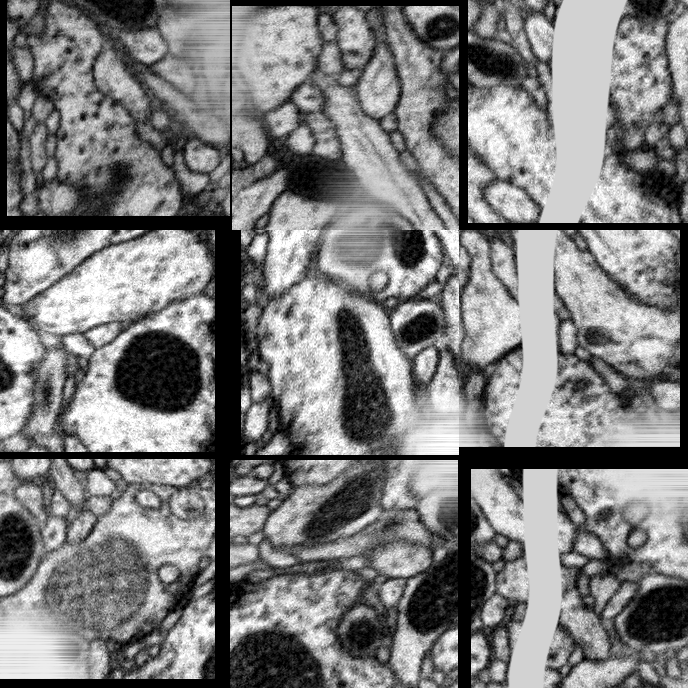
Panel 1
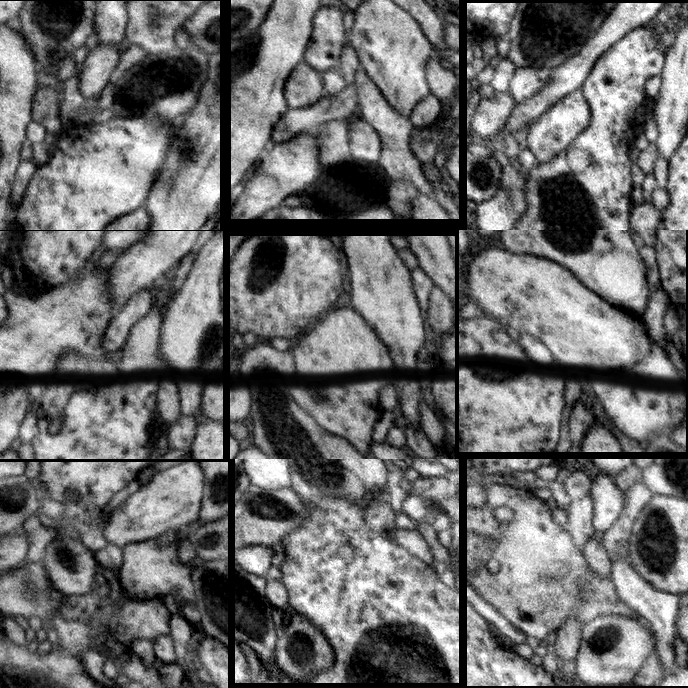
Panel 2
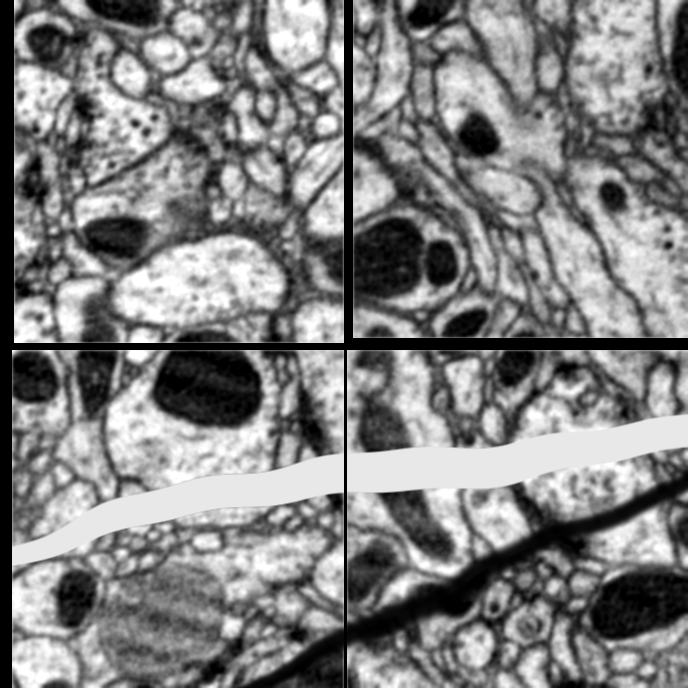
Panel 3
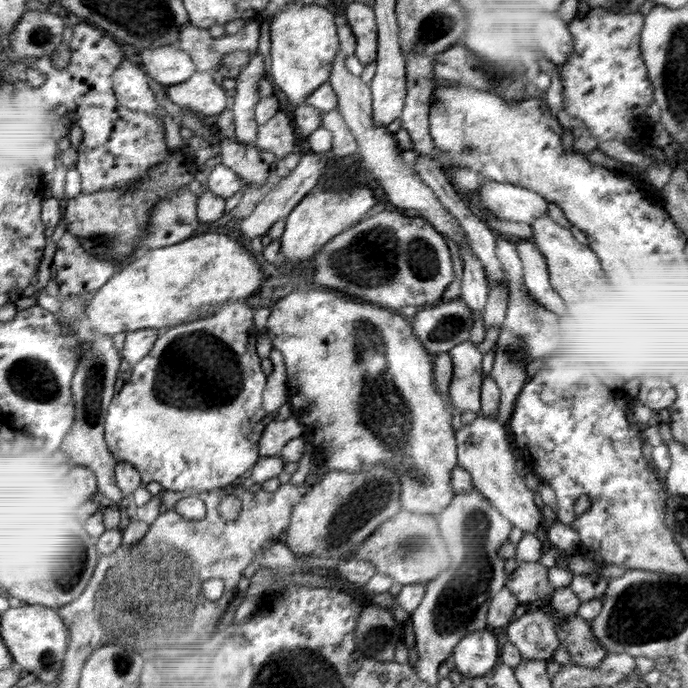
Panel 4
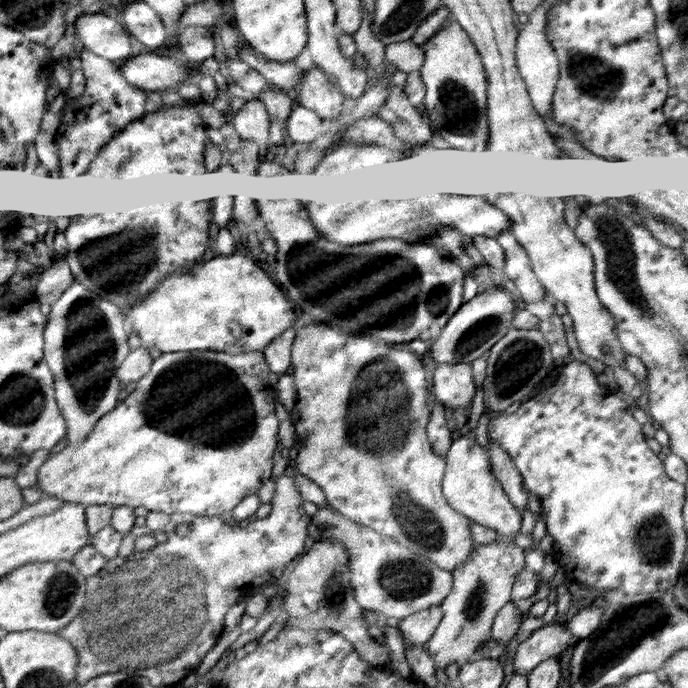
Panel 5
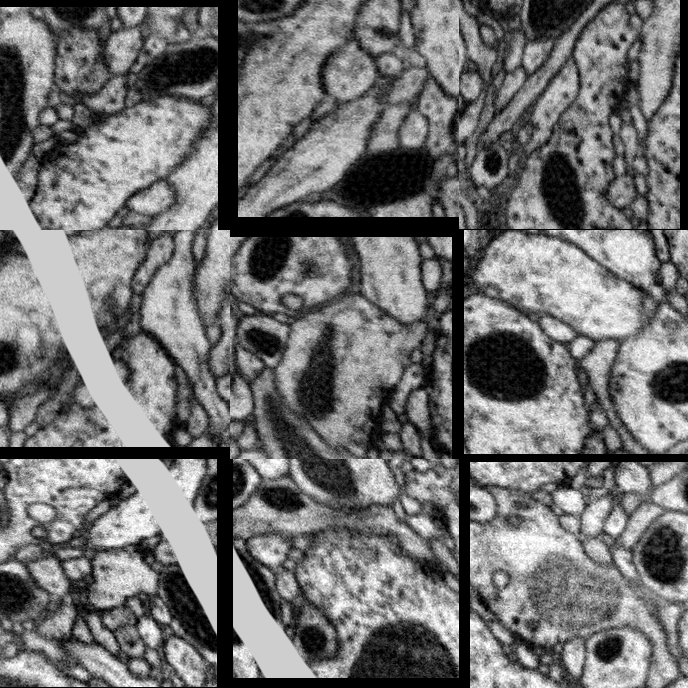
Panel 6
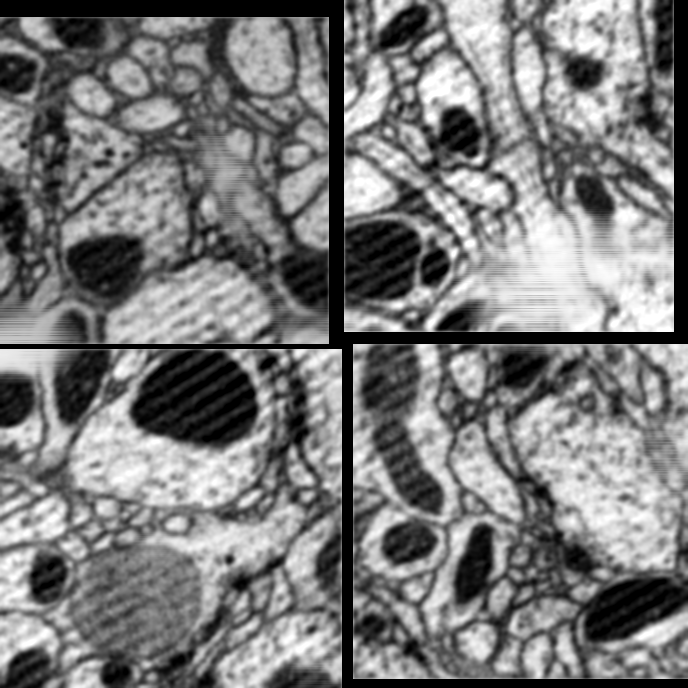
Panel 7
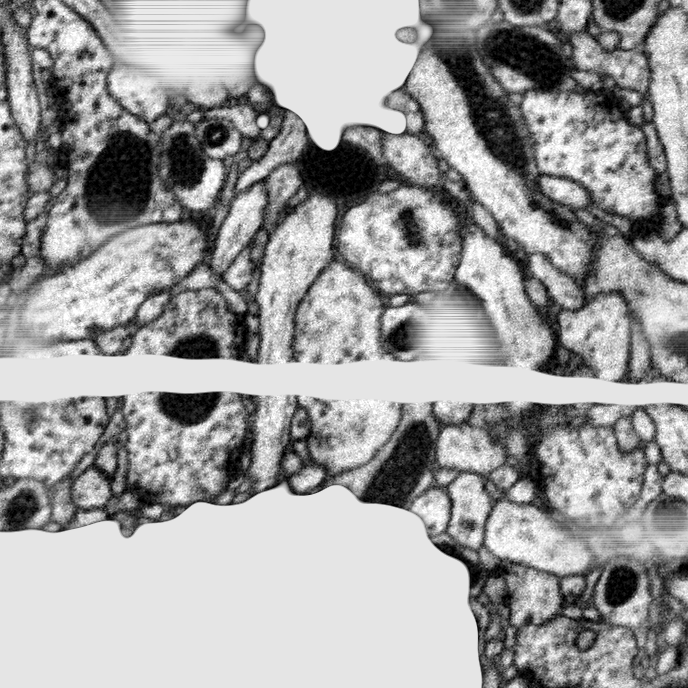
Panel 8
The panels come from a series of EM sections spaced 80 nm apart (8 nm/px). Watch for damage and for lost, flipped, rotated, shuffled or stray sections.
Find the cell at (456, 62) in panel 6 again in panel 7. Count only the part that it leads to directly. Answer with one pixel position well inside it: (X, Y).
(260, 48)

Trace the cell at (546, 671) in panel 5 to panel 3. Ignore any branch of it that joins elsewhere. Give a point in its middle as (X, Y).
(533, 668)

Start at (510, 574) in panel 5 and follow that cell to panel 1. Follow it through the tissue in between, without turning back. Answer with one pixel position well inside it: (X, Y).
(435, 601)

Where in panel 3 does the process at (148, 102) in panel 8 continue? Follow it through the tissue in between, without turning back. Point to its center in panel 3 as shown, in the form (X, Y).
(131, 75)

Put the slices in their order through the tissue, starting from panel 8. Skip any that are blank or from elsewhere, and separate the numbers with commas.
8, 2, 6, 1, 4, 3, 7, 5

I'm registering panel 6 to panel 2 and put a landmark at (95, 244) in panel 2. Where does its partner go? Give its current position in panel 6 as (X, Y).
(112, 207)

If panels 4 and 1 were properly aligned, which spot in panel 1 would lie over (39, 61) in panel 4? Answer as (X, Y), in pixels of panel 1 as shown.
(21, 43)

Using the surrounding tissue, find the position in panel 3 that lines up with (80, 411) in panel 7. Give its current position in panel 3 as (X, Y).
(104, 389)

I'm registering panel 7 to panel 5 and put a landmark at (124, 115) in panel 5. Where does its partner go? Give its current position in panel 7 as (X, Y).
(112, 159)

